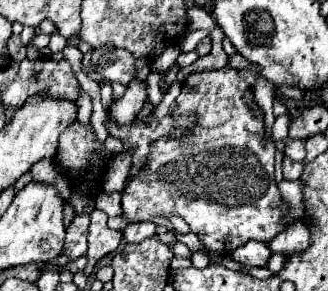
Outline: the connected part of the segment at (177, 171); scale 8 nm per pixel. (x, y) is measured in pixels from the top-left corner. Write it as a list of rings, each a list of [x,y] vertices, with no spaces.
[[[231,67],[219,71],[203,71],[187,77],[183,83],[181,95],[173,105],[173,115],[195,113],[197,125],[191,135],[183,135],[177,141],[159,139],[153,143],[151,161],[141,169],[137,177],[127,183],[123,193],[123,217],[129,221],[151,221],[153,215],[181,217],[189,229],[199,237],[205,249],[217,255],[231,255],[237,247],[243,247],[247,241],[265,241],[275,239],[283,229],[283,217],[289,211],[289,205],[283,201],[277,181],[273,177],[275,145],[265,137],[263,129],[263,111],[257,107],[251,111],[243,103],[243,95],[249,89],[245,79]]]

